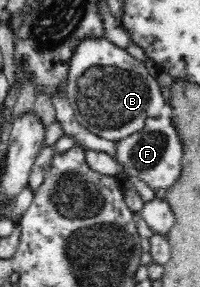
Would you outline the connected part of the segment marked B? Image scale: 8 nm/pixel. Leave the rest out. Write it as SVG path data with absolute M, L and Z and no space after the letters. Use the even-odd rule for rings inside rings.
M85 39L75 48L71 56L71 73L69 73L66 98L73 109L77 121L91 133L109 141L121 141L125 137L140 132L145 121L158 118L165 105L158 79L151 77L145 63L133 57L126 49L117 47L107 39Z

